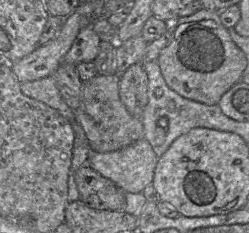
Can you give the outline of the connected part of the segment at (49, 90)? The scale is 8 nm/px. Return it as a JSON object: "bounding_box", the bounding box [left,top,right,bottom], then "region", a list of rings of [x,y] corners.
{"bounding_box":[21,74,75,122],"region":[[[55,74],[35,80],[21,83],[21,91],[25,96],[43,102],[57,110],[64,118],[75,122],[74,110],[62,99],[56,85]]]}

